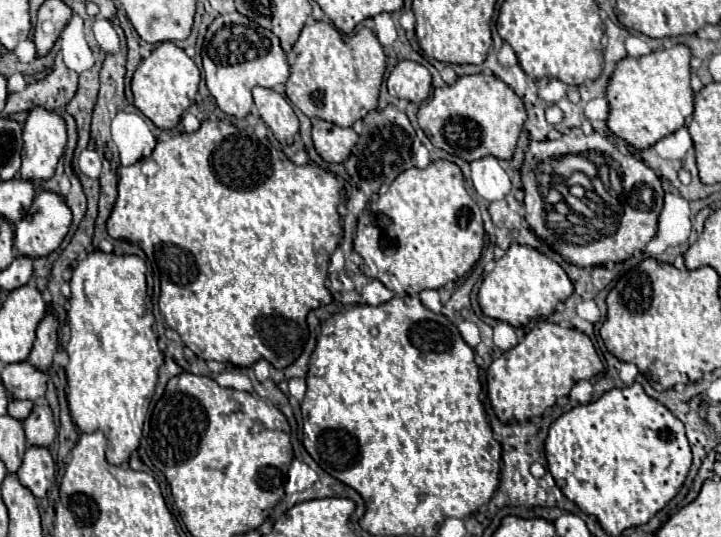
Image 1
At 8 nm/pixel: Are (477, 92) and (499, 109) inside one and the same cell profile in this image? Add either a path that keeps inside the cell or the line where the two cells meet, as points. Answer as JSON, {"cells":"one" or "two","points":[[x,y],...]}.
{"cells":"one","points":[[486,101]]}

